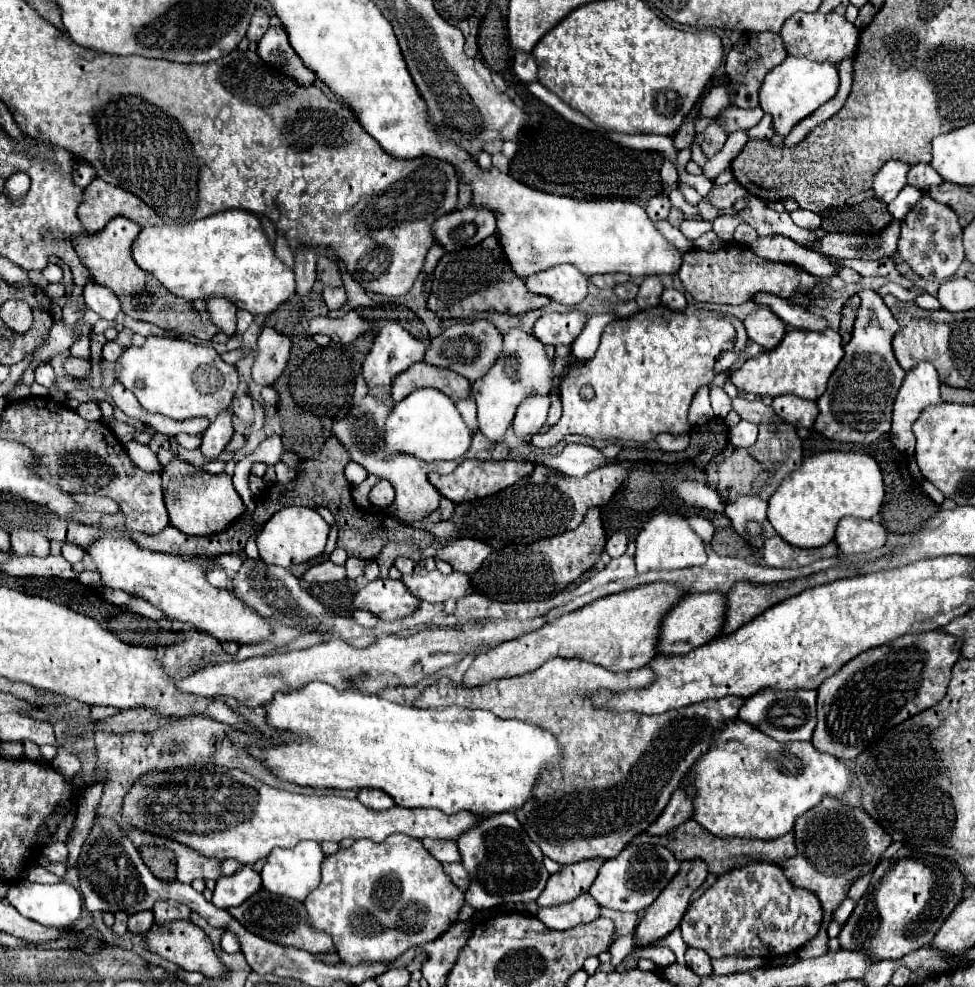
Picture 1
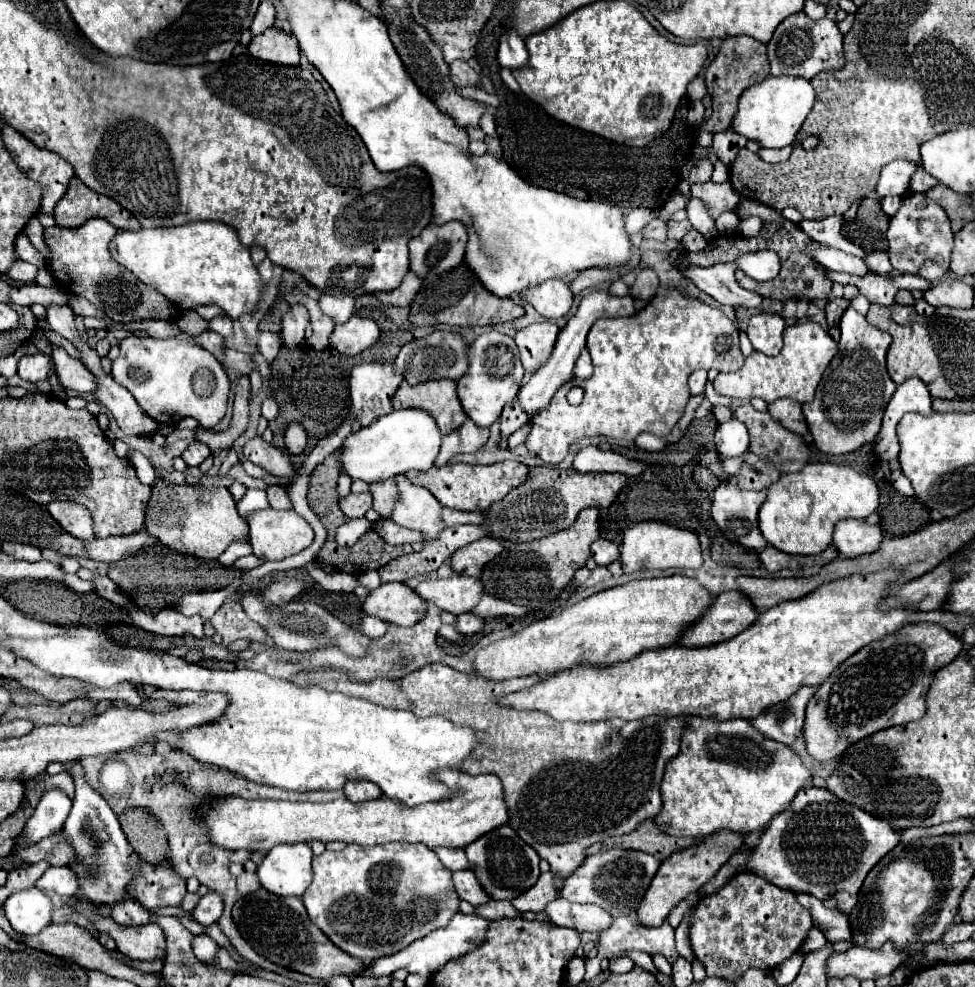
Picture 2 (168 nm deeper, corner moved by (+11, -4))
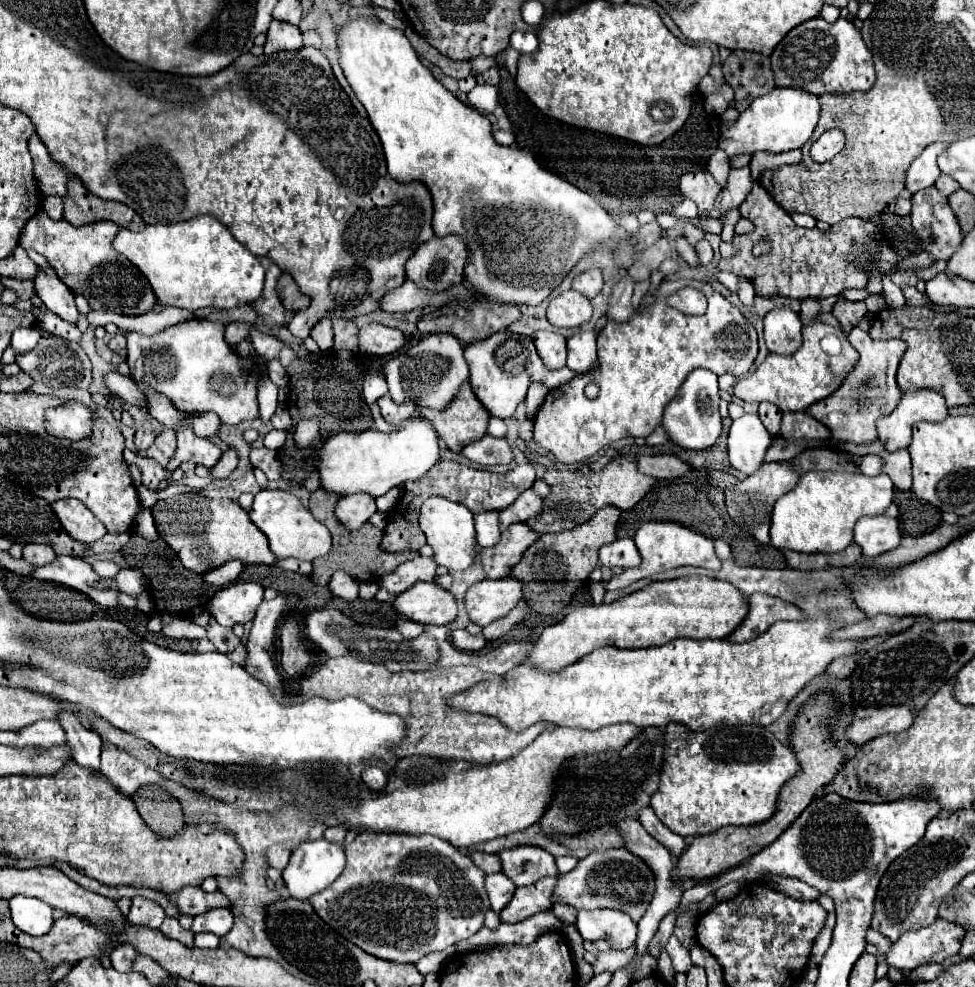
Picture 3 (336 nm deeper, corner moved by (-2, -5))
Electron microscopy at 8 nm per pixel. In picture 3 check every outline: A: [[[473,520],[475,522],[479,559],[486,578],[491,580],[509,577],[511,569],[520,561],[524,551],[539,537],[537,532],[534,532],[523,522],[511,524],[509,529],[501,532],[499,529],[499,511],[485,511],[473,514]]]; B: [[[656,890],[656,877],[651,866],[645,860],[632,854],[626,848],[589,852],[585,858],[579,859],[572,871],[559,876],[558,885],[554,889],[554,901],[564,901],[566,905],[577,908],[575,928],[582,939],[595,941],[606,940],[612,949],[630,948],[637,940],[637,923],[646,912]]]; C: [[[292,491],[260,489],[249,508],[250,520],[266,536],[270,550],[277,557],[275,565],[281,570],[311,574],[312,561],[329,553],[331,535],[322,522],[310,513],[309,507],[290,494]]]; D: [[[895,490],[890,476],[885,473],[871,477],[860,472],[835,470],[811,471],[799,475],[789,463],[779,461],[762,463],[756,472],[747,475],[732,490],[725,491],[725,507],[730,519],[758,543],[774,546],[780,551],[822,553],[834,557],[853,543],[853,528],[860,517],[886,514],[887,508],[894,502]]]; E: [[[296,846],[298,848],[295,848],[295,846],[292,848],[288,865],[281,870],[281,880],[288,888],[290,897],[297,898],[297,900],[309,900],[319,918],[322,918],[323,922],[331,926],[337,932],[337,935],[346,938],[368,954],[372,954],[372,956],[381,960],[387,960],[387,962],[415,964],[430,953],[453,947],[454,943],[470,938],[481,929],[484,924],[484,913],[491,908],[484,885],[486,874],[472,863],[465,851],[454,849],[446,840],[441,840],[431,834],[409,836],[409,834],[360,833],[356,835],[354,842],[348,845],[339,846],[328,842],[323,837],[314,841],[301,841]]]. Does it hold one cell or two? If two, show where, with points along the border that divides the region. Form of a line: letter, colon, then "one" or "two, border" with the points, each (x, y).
A: two, border (501, 532), (496, 543), (478, 548)
B: two, border (579, 911), (582, 908), (609, 907), (619, 909), (636, 923)
C: two, border (277, 559), (291, 556), (311, 561)
D: two, border (800, 475), (796, 484), (772, 506), (769, 544)
E: two, border (343, 845), (345, 858), (343, 870), (331, 883), (308, 899)

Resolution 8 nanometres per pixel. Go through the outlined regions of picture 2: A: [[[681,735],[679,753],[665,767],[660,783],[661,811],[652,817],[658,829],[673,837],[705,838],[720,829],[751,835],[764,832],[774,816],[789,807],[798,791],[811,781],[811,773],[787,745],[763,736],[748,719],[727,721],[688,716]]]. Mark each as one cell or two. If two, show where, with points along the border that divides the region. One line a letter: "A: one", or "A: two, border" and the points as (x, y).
A: one

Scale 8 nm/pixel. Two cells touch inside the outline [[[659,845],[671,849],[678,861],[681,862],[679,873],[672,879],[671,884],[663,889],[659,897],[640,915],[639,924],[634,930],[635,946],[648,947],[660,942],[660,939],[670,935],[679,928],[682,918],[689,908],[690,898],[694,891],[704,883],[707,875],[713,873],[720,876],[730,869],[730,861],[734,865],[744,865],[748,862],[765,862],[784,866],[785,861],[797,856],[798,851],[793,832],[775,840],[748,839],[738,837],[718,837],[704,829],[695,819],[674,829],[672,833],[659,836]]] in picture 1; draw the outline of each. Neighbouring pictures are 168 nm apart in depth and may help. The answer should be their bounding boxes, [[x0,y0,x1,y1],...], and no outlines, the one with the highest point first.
[[656,818,798,876],[634,858,708,947]]

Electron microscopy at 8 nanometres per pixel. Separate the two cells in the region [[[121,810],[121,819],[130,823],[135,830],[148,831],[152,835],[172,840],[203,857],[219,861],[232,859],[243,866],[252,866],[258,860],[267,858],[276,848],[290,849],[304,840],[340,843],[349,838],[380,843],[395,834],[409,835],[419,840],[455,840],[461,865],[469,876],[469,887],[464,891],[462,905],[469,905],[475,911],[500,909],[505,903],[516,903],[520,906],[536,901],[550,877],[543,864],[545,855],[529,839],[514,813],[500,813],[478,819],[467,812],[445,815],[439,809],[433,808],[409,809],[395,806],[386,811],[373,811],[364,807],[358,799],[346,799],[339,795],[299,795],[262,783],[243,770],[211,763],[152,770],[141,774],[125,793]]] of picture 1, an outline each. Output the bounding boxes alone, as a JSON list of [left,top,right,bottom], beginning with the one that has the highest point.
[[121,763,478,866],[455,813,550,911]]

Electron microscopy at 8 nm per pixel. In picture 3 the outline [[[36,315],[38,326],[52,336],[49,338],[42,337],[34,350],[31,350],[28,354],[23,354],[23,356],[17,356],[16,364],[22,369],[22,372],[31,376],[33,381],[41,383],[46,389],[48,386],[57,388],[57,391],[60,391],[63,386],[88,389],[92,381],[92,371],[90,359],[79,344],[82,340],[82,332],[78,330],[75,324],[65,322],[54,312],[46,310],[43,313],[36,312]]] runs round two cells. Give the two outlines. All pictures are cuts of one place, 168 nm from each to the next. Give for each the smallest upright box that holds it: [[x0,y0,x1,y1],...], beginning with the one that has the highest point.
[[36,312,82,343],[15,336,92,391]]

